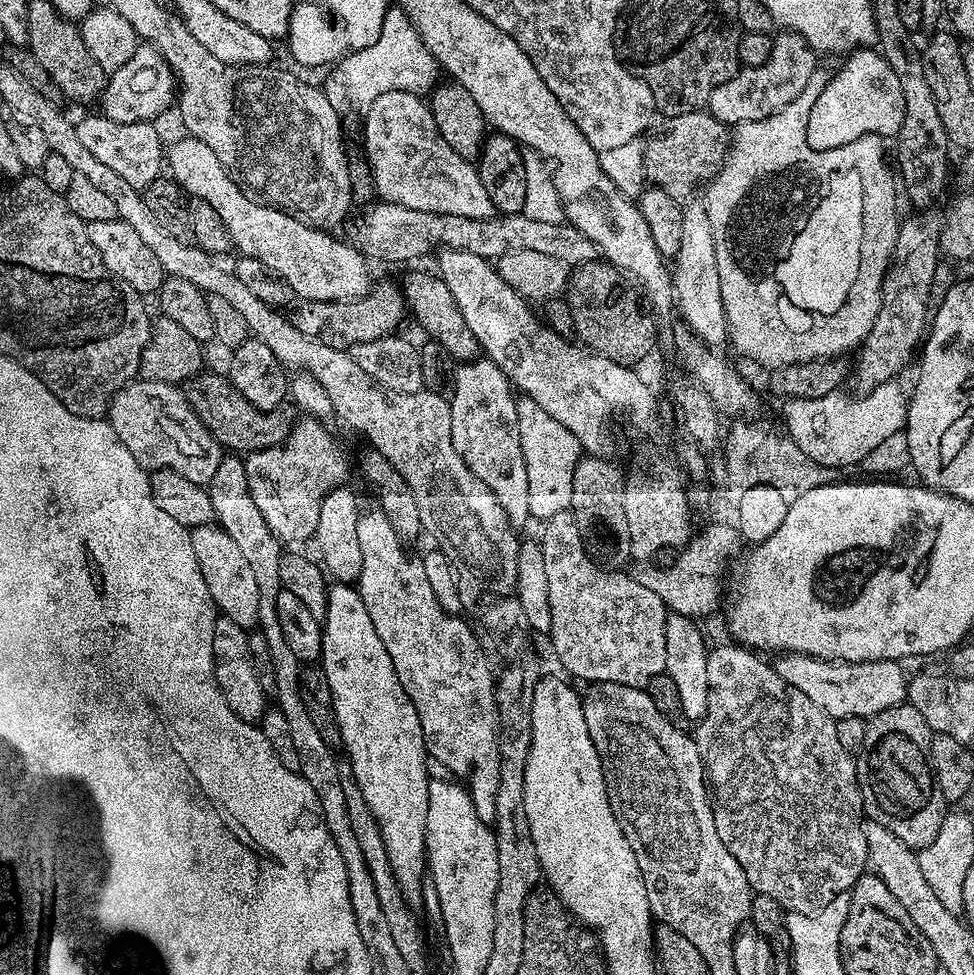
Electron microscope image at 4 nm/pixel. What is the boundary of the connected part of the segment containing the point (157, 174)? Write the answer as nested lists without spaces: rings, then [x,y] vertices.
[[[102,114],[84,116],[75,121],[78,138],[82,146],[103,162],[110,170],[118,173],[130,186],[141,190],[149,188],[155,180],[161,179],[166,164],[166,144],[160,141],[160,132],[152,122],[114,122]]]

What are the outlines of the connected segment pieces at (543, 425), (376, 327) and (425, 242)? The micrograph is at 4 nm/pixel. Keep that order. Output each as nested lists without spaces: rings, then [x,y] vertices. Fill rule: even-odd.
[[[527,398],[516,401],[518,434],[522,438],[522,458],[526,458],[526,478],[530,481],[530,510],[535,519],[548,521],[558,511],[571,509],[570,494],[574,486],[574,470],[582,458],[578,438],[562,426],[538,402]]]
[[[380,284],[358,300],[305,300],[291,309],[292,325],[310,338],[331,348],[351,350],[358,342],[391,336],[406,320],[406,305],[401,289],[392,284]]]
[[[387,202],[373,203],[361,212],[364,212],[361,216],[353,215],[347,221],[346,240],[372,262],[381,260],[384,264],[404,264],[407,260],[416,260],[419,256],[426,255],[427,252],[435,253],[445,248],[478,254],[489,262],[514,250],[538,250],[538,254],[558,258],[569,266],[589,264],[598,256],[594,242],[590,242],[590,238],[586,238],[582,230],[567,222],[562,224],[538,222],[523,214],[518,216],[496,214],[490,220],[475,220],[462,218],[456,214],[410,210],[406,206]]]

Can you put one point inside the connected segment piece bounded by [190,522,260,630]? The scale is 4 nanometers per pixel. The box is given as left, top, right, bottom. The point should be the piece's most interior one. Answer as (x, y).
(233, 589)

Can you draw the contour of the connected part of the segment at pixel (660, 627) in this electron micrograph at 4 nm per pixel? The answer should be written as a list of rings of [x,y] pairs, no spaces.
[[[587,548],[580,552],[580,556],[568,556],[568,552],[564,552],[564,560],[560,560],[560,564],[564,564],[564,568],[556,568],[556,592],[552,592],[552,600],[549,602],[550,618],[552,619],[550,640],[552,640],[552,648],[556,651],[561,666],[569,672],[567,675],[569,677],[577,676],[578,679],[588,680],[587,682],[592,684],[621,684],[631,688],[644,688],[650,682],[650,678],[661,675],[666,666],[666,622],[669,615],[662,598],[658,598],[658,594],[654,594],[654,590],[642,586],[642,582],[635,580],[631,574],[625,574],[620,570],[609,570],[597,564],[588,555]]]

